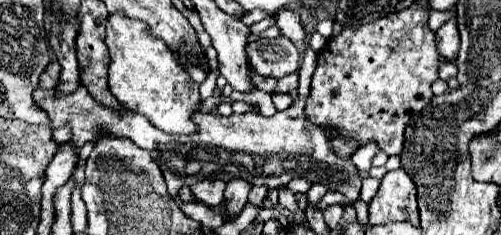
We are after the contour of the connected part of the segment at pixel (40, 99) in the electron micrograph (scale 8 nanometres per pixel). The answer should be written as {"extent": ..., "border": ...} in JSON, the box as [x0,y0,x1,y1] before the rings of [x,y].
{"extent":[35,45,361,200],"border":[[[308,45],[299,73],[298,96],[291,108],[277,112],[271,118],[261,116],[259,112],[247,114],[205,114],[195,112],[191,120],[199,126],[195,134],[189,136],[171,136],[163,130],[157,130],[143,114],[131,110],[107,108],[101,102],[93,100],[85,86],[79,86],[71,94],[59,94],[55,90],[39,88],[35,92],[35,102],[51,118],[51,128],[61,128],[69,124],[73,130],[73,144],[83,146],[87,142],[97,142],[101,136],[109,138],[127,138],[139,148],[147,150],[153,160],[159,164],[169,194],[181,186],[191,186],[203,178],[219,178],[229,182],[233,178],[243,178],[253,186],[277,188],[289,184],[293,178],[303,176],[309,182],[323,182],[331,190],[341,192],[347,200],[357,200],[361,192],[361,180],[355,174],[355,164],[351,160],[337,158],[331,148],[331,134],[325,128],[319,128],[305,118],[304,108],[309,96],[311,80],[317,66],[317,55]]]}

